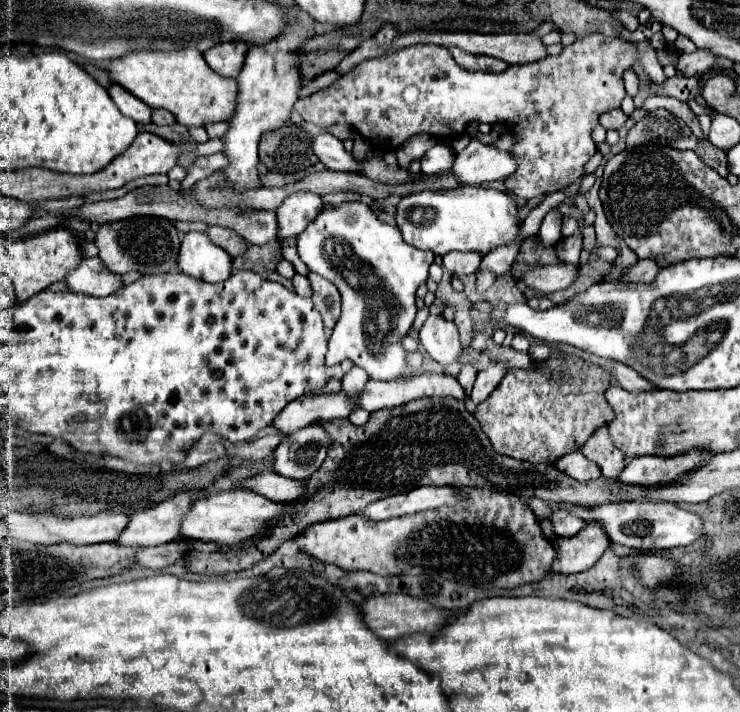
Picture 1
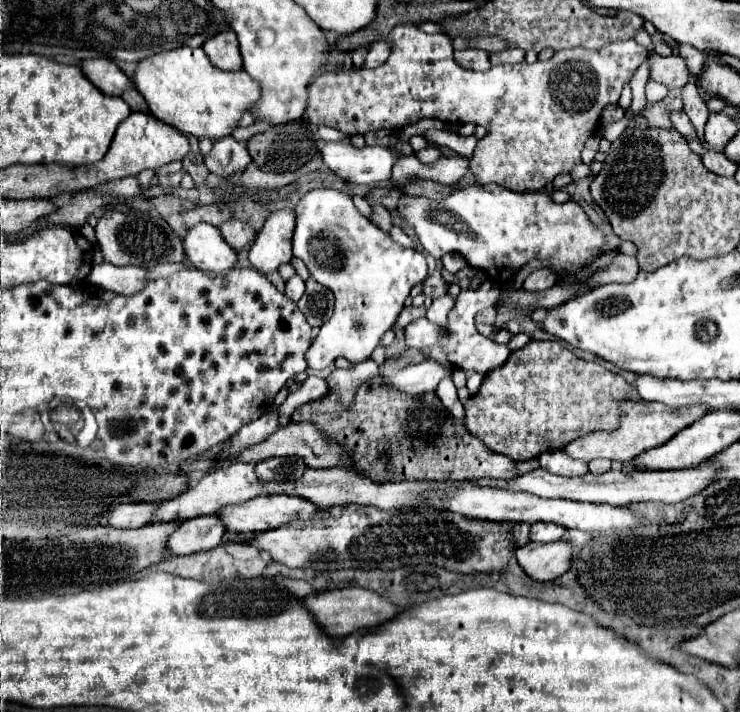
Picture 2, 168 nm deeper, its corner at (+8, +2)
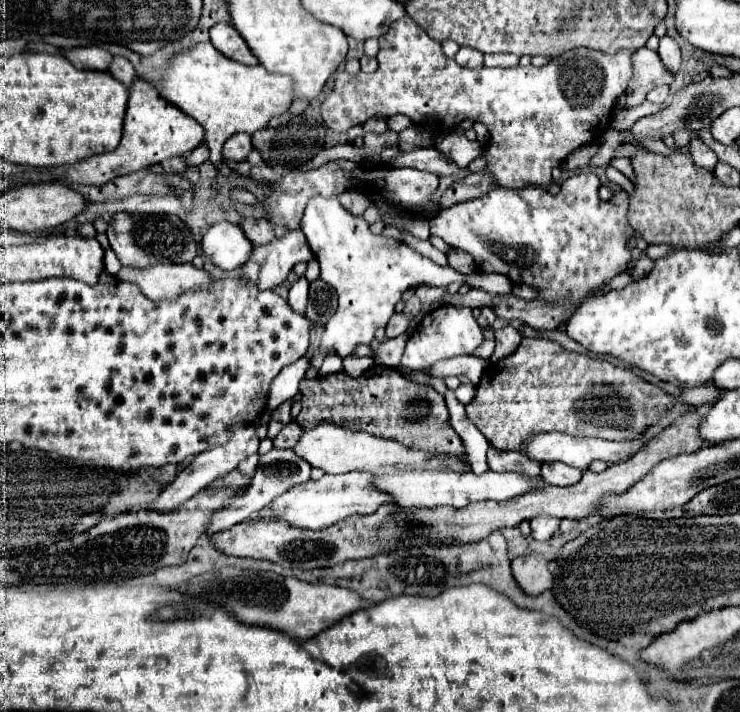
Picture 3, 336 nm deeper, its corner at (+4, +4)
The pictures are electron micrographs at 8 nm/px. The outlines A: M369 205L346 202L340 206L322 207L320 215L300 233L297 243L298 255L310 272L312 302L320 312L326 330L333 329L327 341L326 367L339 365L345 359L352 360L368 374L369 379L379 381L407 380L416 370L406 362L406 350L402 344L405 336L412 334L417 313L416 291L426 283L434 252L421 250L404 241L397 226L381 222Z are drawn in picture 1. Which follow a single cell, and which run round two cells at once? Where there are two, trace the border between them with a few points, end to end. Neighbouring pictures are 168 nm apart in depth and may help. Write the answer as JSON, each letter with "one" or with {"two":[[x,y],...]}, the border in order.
{"A":{"two":[[310,272],[314,271],[327,279],[339,294],[340,315],[334,327]]}}

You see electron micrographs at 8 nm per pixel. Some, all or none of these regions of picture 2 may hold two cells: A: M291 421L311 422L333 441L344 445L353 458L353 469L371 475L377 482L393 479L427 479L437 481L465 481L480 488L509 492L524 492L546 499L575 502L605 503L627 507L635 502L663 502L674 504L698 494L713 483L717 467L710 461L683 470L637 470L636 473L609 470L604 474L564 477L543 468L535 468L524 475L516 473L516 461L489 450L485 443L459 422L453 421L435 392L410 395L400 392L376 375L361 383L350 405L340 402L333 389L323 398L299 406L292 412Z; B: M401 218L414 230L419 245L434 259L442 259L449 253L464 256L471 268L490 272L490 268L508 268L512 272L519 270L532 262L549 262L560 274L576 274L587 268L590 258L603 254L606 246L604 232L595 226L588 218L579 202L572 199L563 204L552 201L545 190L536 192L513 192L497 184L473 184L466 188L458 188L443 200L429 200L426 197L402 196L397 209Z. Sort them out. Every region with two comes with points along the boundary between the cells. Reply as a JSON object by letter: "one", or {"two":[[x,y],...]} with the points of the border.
{"A":{"two":[[519,475],[506,480],[492,477],[477,477],[468,481]]},"B":"one"}

